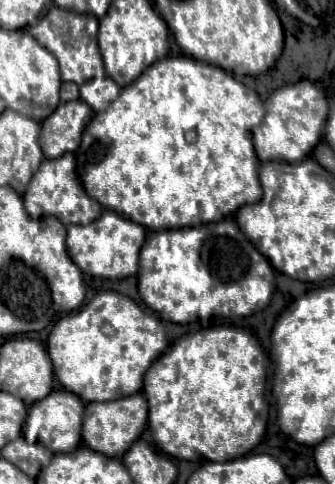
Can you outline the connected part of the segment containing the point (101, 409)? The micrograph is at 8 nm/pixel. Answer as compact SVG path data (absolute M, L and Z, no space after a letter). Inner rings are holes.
M132 394L112 402L90 402L86 404L84 424L82 424L82 438L88 448L110 456L122 458L128 446L142 434L148 420L148 404L144 402L144 394Z

